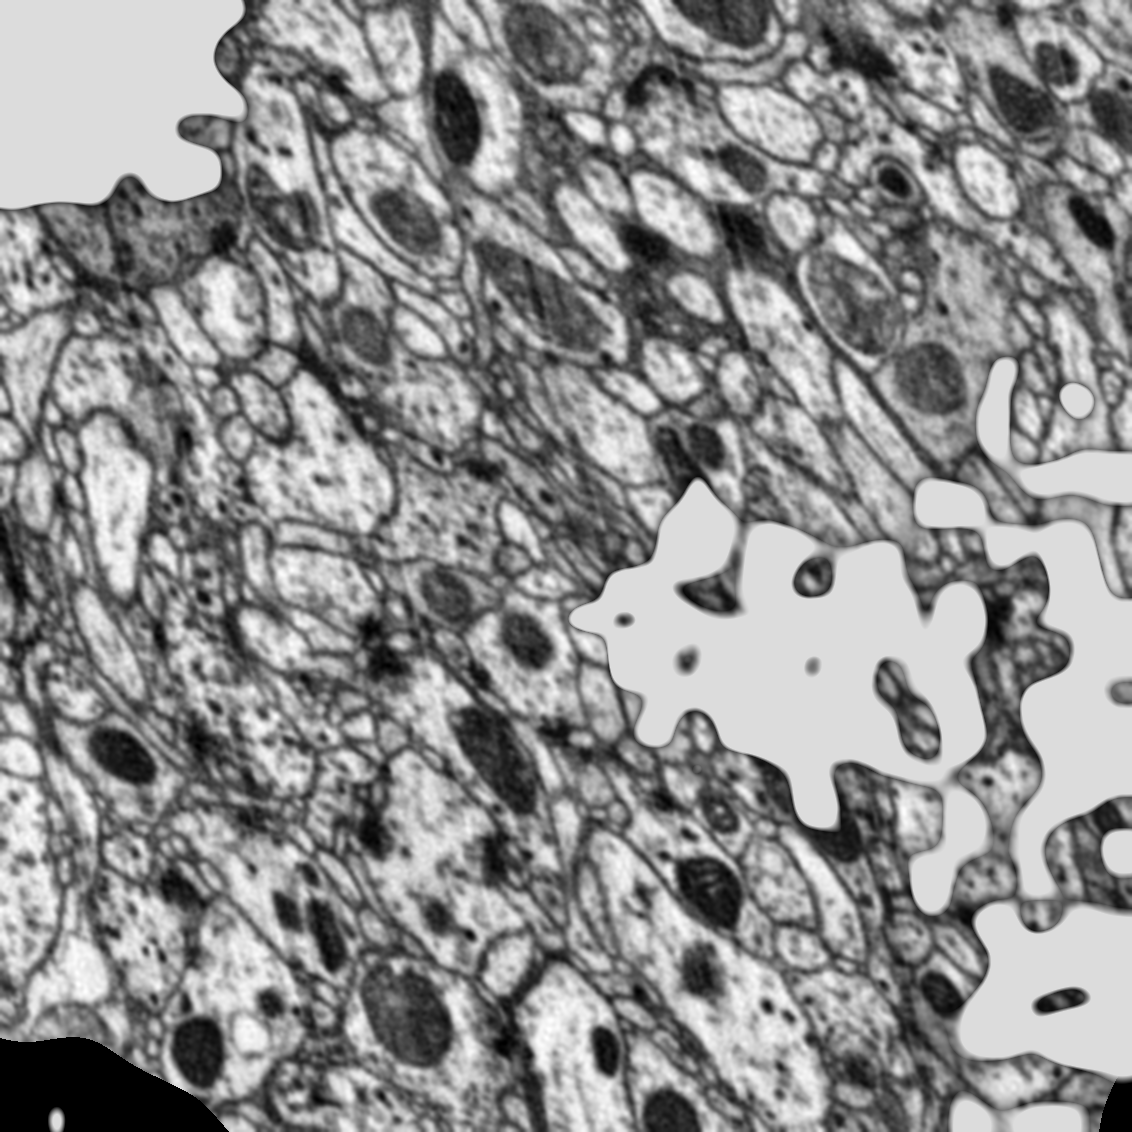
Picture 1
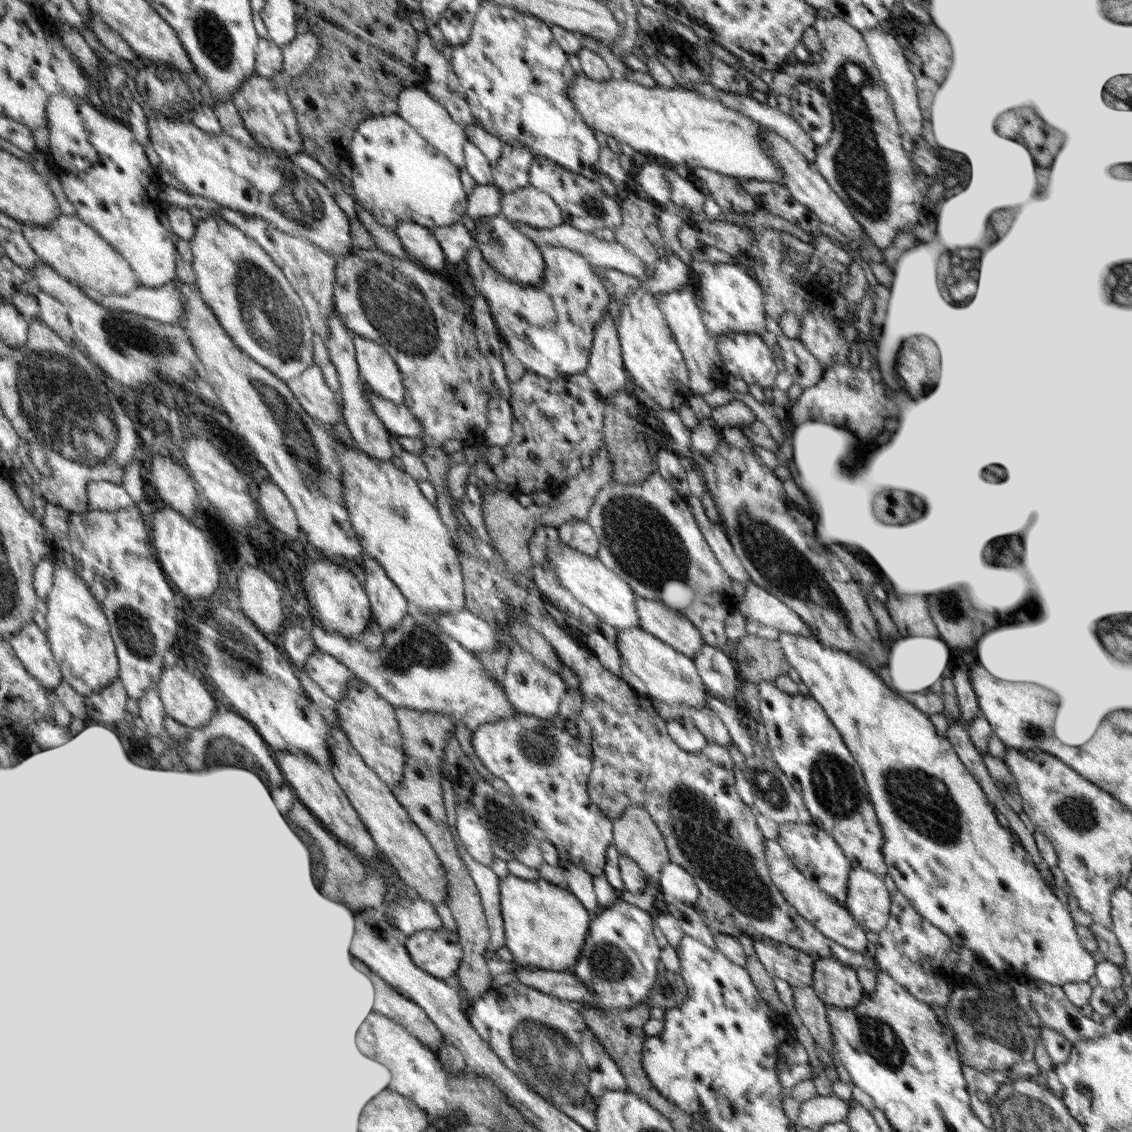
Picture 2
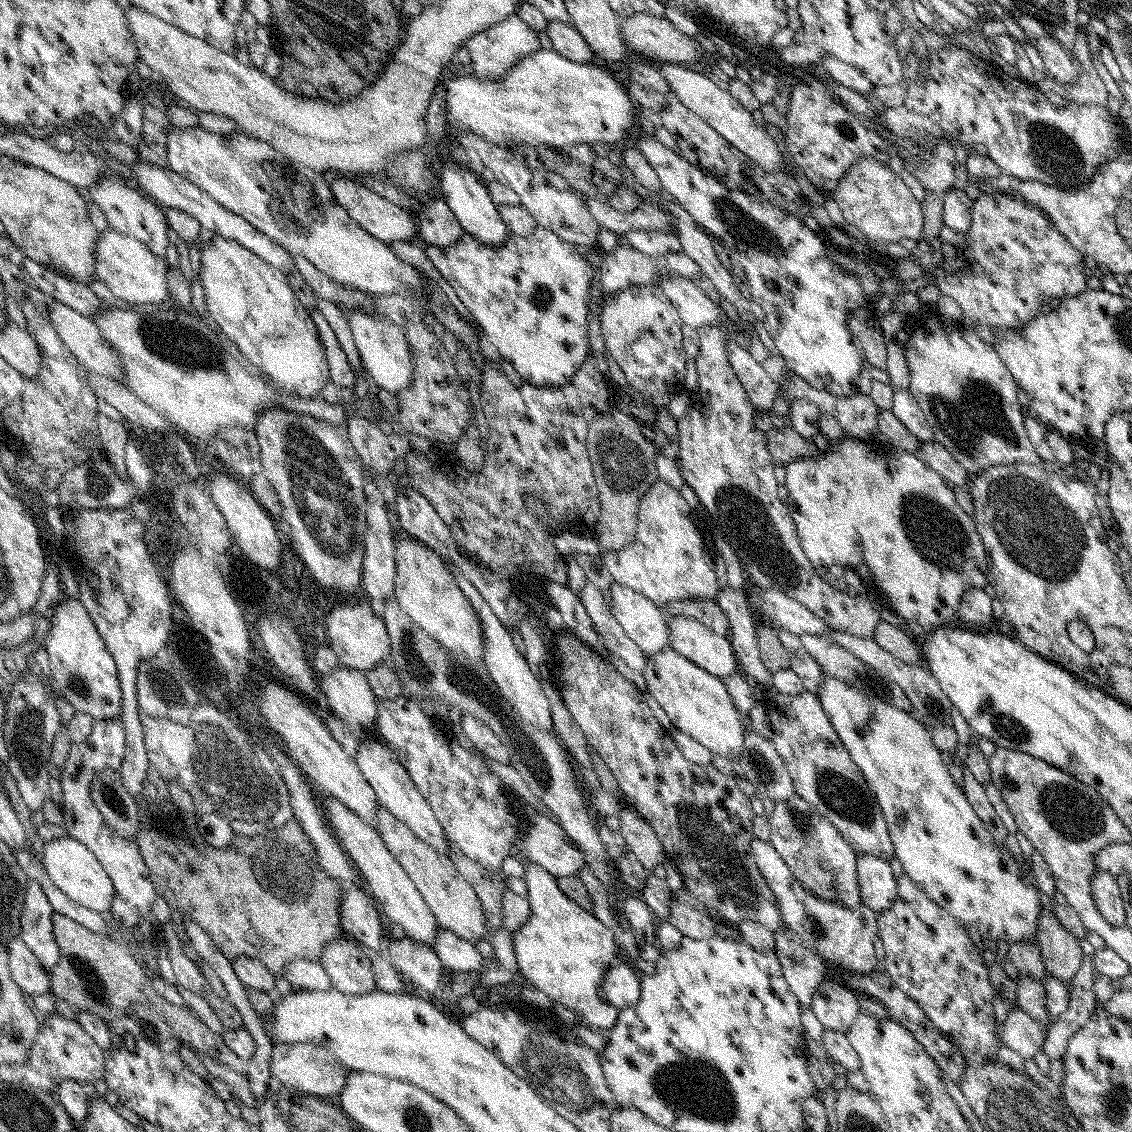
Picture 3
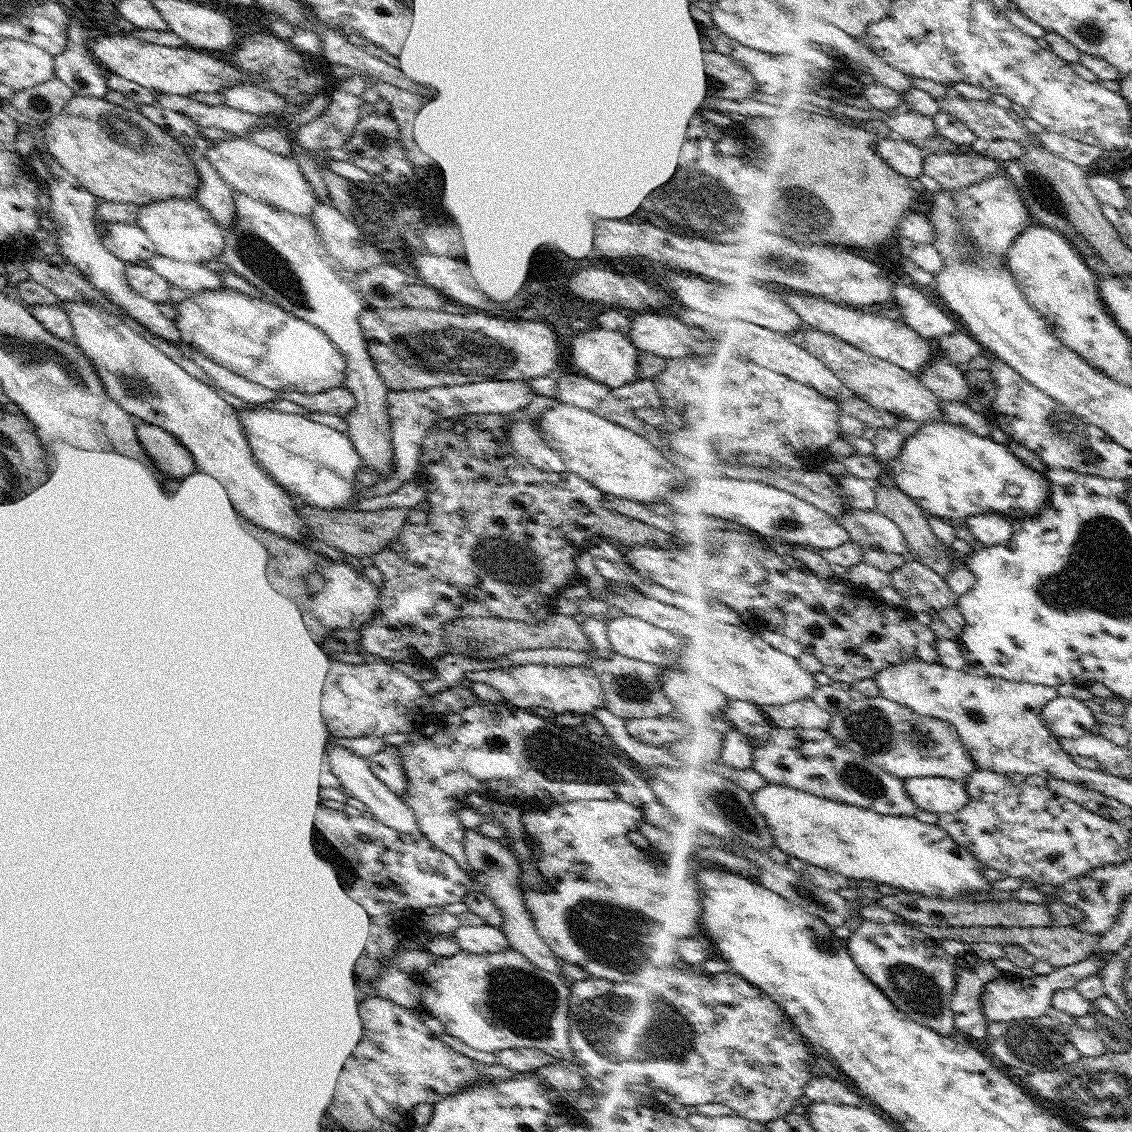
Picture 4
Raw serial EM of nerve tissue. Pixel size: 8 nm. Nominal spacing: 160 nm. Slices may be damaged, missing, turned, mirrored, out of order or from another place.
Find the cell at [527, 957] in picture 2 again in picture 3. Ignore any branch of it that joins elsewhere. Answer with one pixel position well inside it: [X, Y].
[562, 950]

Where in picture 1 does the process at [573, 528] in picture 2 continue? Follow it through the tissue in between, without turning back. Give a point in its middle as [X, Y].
[542, 580]

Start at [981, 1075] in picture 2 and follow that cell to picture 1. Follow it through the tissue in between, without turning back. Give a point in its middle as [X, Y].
[939, 1076]

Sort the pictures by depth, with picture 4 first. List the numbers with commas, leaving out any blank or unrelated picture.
4, 3, 1, 2

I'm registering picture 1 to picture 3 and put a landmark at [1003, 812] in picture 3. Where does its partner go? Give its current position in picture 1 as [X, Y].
[688, 1053]

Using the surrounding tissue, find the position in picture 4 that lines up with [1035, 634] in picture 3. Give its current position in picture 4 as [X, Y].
[741, 1001]

